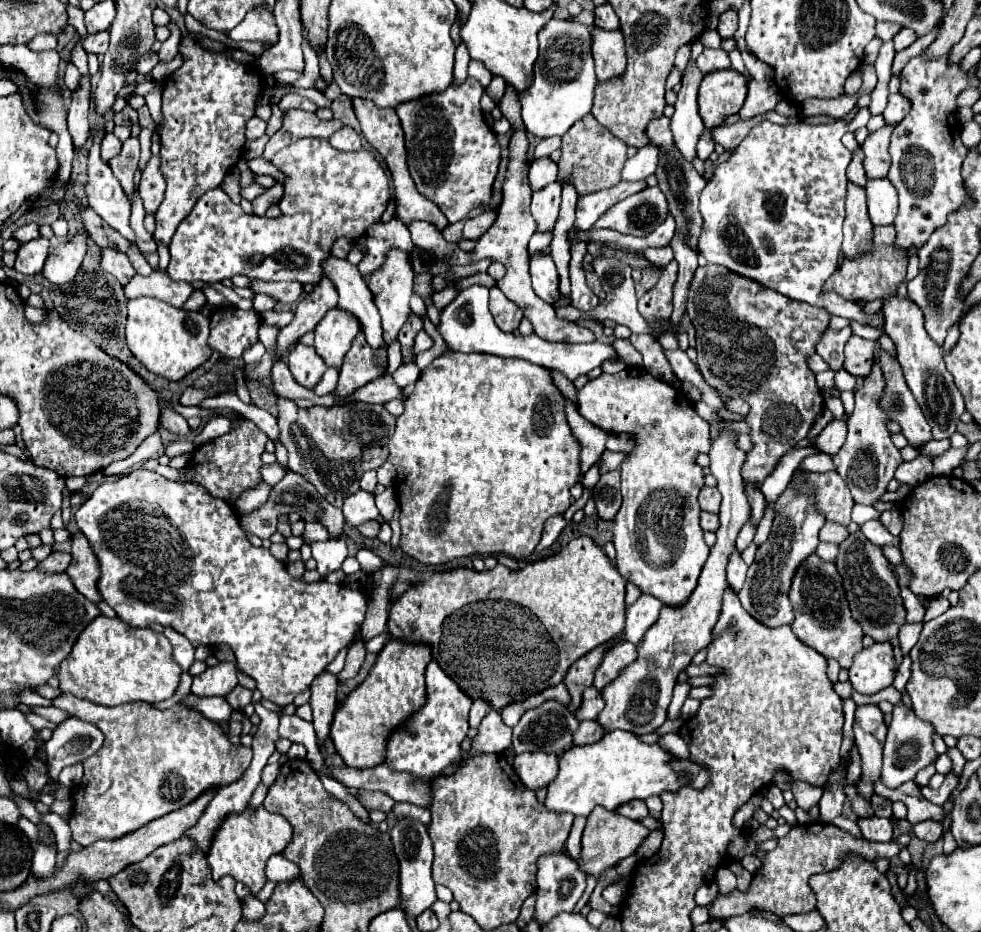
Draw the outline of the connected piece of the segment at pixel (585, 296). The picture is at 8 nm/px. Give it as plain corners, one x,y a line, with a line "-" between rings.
578,242
578,244
572,244
570,252
572,252
572,260
569,264
569,275
571,280
571,302
576,308
582,308
582,310
590,310
590,308
596,308
598,306
598,298
596,294
588,288
585,279
584,256
586,256
586,244
588,242

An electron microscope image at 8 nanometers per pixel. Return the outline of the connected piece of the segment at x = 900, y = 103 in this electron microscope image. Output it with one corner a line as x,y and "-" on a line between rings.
890,94
888,106
886,106
882,116
884,116
884,122
890,126
890,124
902,122
906,112
910,112
910,102
902,94

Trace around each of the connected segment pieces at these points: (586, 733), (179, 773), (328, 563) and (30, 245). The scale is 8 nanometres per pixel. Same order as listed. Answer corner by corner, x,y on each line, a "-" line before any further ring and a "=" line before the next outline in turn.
594,720
588,722
580,722
578,732
574,732
574,740
572,746
586,746
586,744
594,744
598,742
598,738
602,738
604,732
602,728
598,728
598,724
=
62,694
52,702
72,716
96,724
106,736
102,748
84,760
84,776
74,794
70,828
80,846
138,830
190,804
206,790
240,780
252,762
252,748
230,744
220,726
182,704
160,712
150,704
102,706
72,694
=
342,538
338,540
326,540
326,542
314,542
310,544
312,548
312,558
318,564
318,572
322,578
326,578
330,572
338,570
344,562
346,554
346,542
=
44,236
24,242
18,248
18,258
16,258
14,270
20,274
38,274
44,266
46,256
48,256
48,246
50,246
50,242

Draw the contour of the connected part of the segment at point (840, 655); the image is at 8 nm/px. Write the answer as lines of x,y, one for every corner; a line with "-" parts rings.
818,554
808,556
796,570
788,598
794,608
794,634
808,646
812,646
824,658
838,660
840,668
850,668
854,654
862,650
862,626
852,618
842,576
836,570
836,562
824,562

